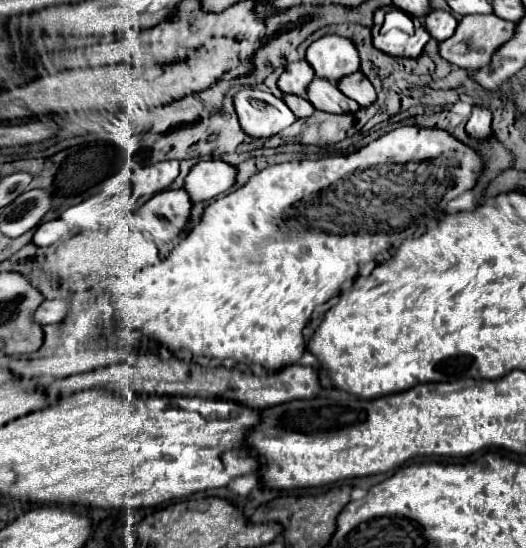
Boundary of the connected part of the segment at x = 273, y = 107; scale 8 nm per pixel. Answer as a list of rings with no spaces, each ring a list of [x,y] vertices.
[[[242,87],[234,97],[234,107],[244,133],[260,139],[272,137],[296,121],[282,99],[254,87]]]

